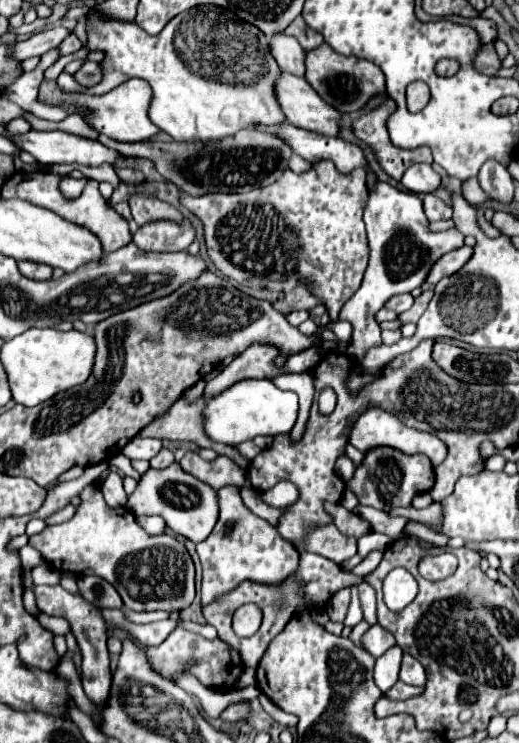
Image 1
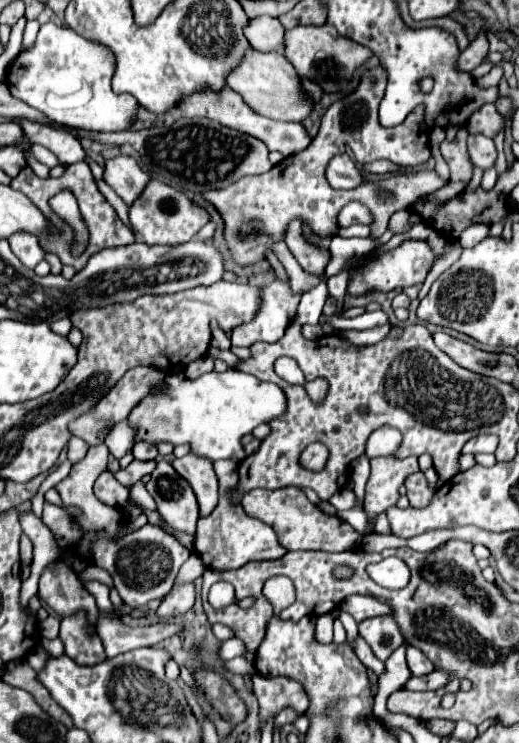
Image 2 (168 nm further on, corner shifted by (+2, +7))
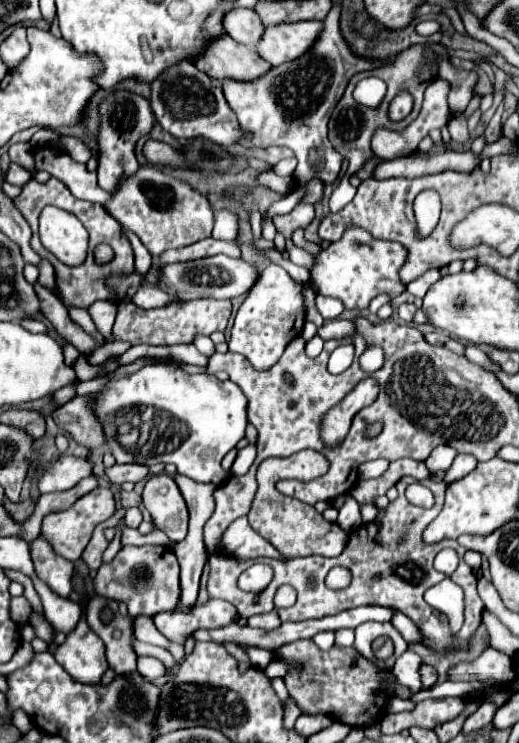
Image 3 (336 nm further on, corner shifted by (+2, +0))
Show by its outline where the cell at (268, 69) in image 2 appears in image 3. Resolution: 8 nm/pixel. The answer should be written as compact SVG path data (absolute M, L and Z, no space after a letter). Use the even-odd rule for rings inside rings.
M229 35L213 41L213 45L205 49L205 53L197 59L195 65L217 81L255 81L271 71L271 63L259 57L257 51L239 45Z

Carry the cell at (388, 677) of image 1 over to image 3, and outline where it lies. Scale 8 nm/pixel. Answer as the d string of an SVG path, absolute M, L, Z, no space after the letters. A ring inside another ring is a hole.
M405 651L397 661L395 661L395 667L391 669L397 683L407 687L411 693L417 693L421 691L421 681L419 681L419 665L421 665L421 657L411 653L411 651Z

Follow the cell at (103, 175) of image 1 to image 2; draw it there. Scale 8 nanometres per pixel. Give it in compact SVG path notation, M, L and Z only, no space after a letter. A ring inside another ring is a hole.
M23 119L21 126L25 130L27 140L31 140L31 144L41 144L45 148L49 148L61 164L69 166L71 162L79 162L85 160L85 152L79 144L79 140L73 134L61 132L53 126L45 126L45 124L33 124L33 122Z

